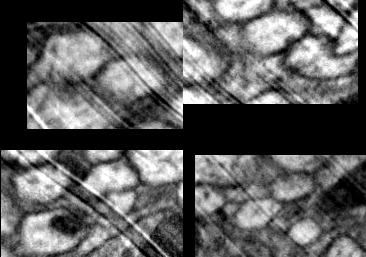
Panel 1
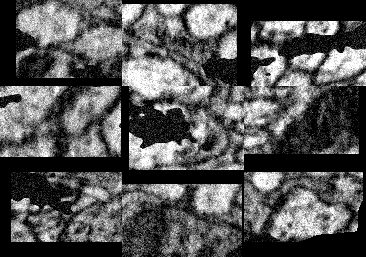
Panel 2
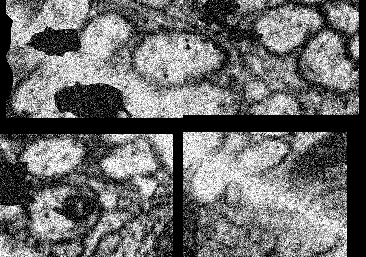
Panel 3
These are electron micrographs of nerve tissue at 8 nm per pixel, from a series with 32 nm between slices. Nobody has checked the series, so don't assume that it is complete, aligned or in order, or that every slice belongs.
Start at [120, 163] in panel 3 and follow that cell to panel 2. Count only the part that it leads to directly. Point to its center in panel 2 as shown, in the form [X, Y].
[92, 151]

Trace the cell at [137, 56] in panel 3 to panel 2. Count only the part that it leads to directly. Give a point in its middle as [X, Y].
[153, 78]

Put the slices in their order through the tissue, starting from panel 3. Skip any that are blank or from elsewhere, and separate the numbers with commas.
3, 1, 2

